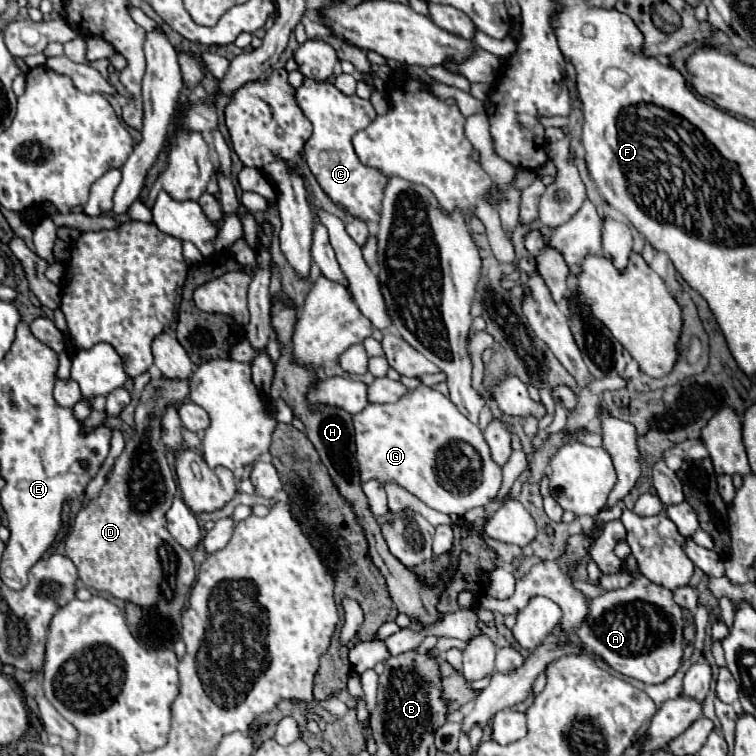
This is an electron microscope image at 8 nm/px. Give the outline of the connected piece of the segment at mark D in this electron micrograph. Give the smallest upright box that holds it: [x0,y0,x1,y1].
[67,377,195,615]

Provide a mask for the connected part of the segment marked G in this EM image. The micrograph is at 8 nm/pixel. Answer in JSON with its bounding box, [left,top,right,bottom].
[353,385,501,513]

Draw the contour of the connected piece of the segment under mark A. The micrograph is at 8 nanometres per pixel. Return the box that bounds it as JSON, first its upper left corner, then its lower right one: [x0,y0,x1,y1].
[579,577,683,685]

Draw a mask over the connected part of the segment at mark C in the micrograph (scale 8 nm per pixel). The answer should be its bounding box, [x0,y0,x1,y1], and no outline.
[295,79,387,221]

